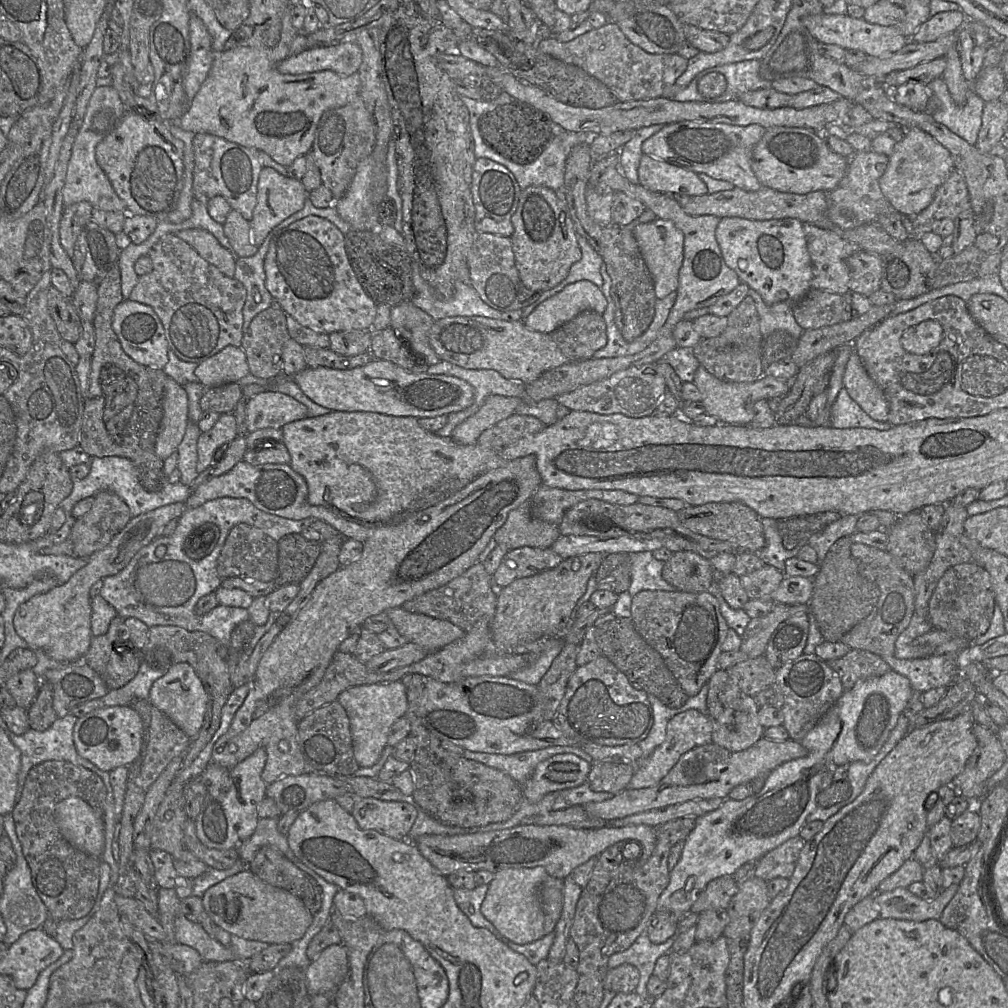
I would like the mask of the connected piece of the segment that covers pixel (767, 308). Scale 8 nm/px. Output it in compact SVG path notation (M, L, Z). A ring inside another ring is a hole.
M752 289L749 290L748 295L755 302L763 339L775 332L782 332L796 344L804 330L793 317L793 305L783 302L768 305L759 293Z

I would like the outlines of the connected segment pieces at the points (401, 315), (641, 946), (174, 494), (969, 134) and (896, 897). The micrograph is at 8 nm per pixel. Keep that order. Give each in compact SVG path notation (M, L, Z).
M411 301L391 308L391 327L417 357L424 357L430 366L441 361L429 341L433 325L432 317Z
M643 932L629 948L610 956L608 969L624 963L636 966L640 972L640 979L635 991L645 1001L652 1001L647 991L648 980L653 974L657 959L671 952L674 941L675 937L671 937L661 944L654 944L648 938L647 933Z
M110 456L101 458L91 458L89 474L83 478L73 481L71 493L61 503L61 508L65 513L65 523L56 532L50 532L49 537L54 544L61 543L69 538L72 526L76 519L72 515L72 509L77 502L88 497L94 497L102 491L115 493L124 500L130 510L131 517L136 517L176 502L185 502L190 496L192 490L181 482L171 484L166 481L160 491L149 492L140 484L137 471L130 460L124 457Z
M943 77L936 78L928 85L930 99L933 98L938 104L937 110L931 113L933 119L944 125L952 133L965 140L970 145L975 145L982 124L982 114L985 102L972 89L963 106L959 106L952 99Z
M953 884L941 891L931 901L920 899L909 892L907 888L876 893L874 897L880 907L881 918L923 922L939 920L945 907L955 896L958 889L959 885Z

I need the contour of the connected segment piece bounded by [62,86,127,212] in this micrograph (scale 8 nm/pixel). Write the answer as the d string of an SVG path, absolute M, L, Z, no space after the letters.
M112 86L95 88L71 148L71 156L62 189L63 207L87 201L94 208L100 210L126 212L125 203L116 194L110 180L99 167L95 158L96 145L118 126L126 112L127 108Z

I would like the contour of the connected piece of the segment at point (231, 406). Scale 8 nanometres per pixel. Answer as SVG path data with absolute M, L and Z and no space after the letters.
M237 382L207 388L200 400L203 412L232 413L243 398L243 388Z

